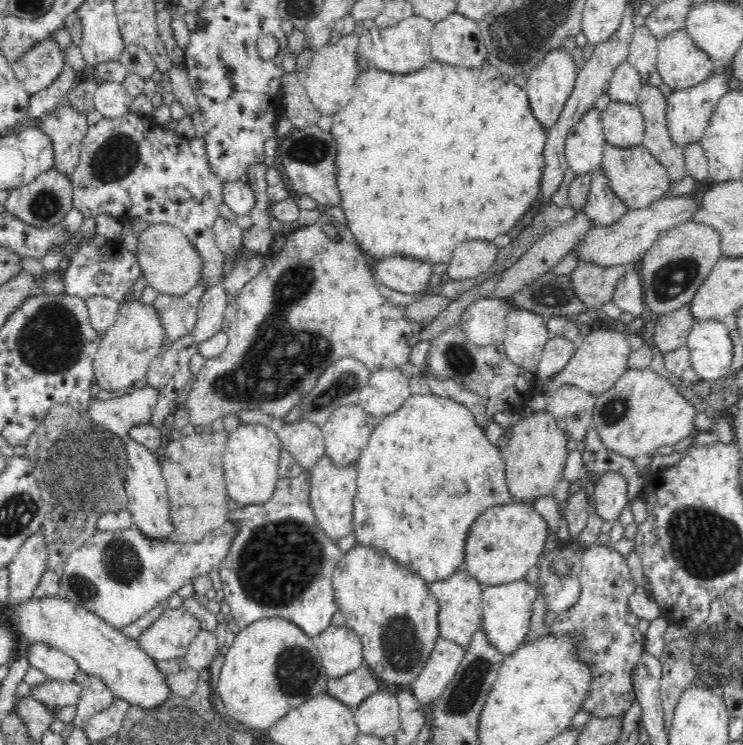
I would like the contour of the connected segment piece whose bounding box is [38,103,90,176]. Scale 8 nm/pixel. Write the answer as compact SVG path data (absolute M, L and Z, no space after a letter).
M64 103L44 115L38 128L50 137L54 151L53 168L70 176L79 161L81 142L90 126L86 115Z

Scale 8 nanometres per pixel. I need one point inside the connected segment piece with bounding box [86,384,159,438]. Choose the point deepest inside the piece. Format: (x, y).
(118, 414)

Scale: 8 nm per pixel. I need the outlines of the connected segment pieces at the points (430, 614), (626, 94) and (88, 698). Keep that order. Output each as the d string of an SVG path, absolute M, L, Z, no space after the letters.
M361 544L354 545L354 548L343 554L331 581L335 603L346 620L344 626L352 629L361 640L367 668L386 688L412 685L423 672L425 662L439 637L438 601L429 591L427 582L413 570L392 560L385 552Z
M627 60L620 63L613 72L607 90L612 101L636 103L642 88L641 74Z
M88 675L81 683L81 696L77 703L75 727L82 728L94 714L108 709L116 700L104 681L95 675Z

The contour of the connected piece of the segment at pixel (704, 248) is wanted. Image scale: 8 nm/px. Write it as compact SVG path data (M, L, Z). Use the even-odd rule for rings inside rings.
M688 221L662 232L640 259L642 268L639 272L646 306L664 315L688 305L722 257L720 235L708 225Z

